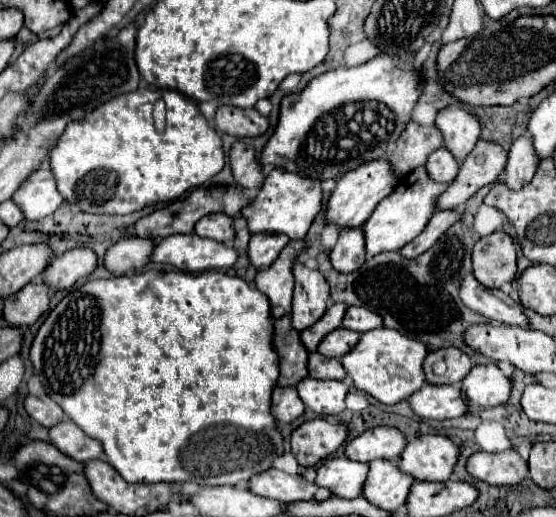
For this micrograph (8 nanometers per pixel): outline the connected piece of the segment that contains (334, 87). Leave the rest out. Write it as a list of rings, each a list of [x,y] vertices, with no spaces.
[[[388,54],[354,68],[324,72],[312,78],[302,92],[282,98],[276,130],[258,162],[262,168],[282,168],[304,178],[328,180],[356,170],[364,162],[382,160],[406,128],[420,94],[420,74],[410,68],[410,60]]]

